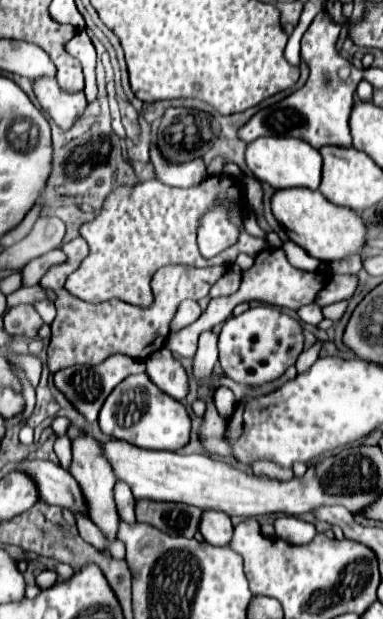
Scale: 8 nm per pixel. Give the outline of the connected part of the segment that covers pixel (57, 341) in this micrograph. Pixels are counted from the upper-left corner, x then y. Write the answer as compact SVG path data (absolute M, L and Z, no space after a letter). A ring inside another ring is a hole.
M77 237L63 245L63 253L67 255L67 261L49 267L49 271L39 281L45 289L53 289L57 293L55 299L57 317L51 323L51 341L47 359L51 373L71 365L97 365L115 353L123 353L133 359L147 359L151 353L159 351L165 345L165 339L169 335L169 323L173 321L179 305L185 299L199 301L207 297L209 289L219 281L219 277L227 273L227 265L205 267L205 269L187 265L167 265L163 267L163 277L155 279L153 283L155 301L149 309L139 309L119 299L103 303L87 303L77 299L65 289L67 275L79 267L83 257L87 257L87 243L81 237Z

